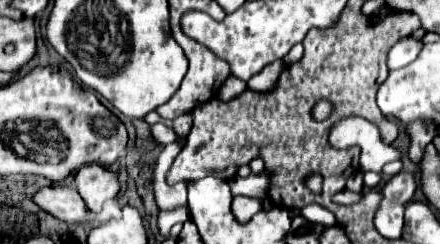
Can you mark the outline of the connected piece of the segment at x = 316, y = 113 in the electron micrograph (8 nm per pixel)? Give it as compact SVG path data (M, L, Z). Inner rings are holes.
M317 102L315 108L311 110L311 116L321 122L321 120L327 120L331 112L333 112L333 106L329 102Z

